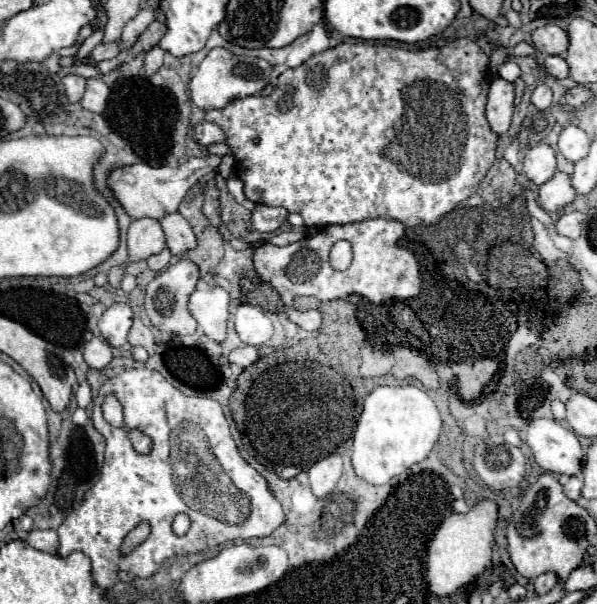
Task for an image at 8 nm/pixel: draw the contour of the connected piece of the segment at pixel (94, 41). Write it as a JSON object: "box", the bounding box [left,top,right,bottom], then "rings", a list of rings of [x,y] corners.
{"box":[77,29,103,63],"rings":[[[95,29],[85,41],[83,41],[83,45],[79,47],[79,51],[77,51],[77,59],[81,61],[81,63],[87,63],[87,53],[95,47],[95,45],[99,45],[101,43],[101,39],[103,39],[103,31],[101,29]]]}

